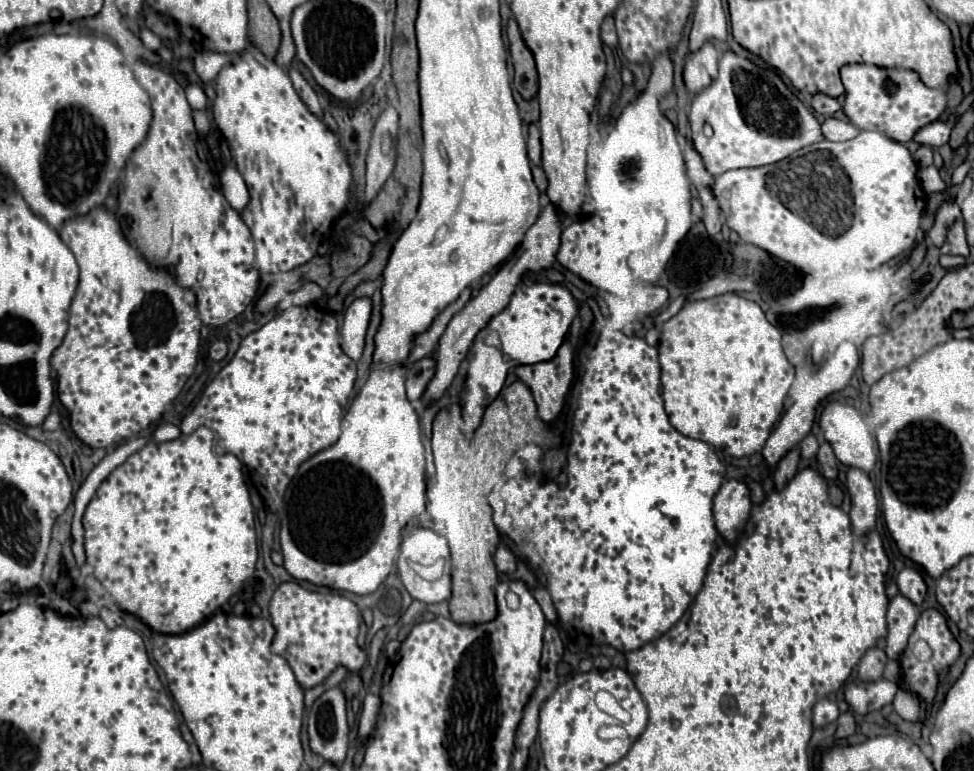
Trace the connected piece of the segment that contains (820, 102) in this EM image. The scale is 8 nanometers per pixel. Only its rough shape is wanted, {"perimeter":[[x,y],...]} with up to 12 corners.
{"perimeter":[[821,92],[811,96],[815,112],[833,116],[841,110],[835,98]]}

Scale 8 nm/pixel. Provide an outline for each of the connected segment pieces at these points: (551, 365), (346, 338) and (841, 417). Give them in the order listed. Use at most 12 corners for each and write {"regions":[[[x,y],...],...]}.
{"regions":[[[567,334],[555,358],[513,368],[531,388],[545,422],[559,416],[571,388]],[[357,298],[345,312],[341,348],[353,360],[363,354],[369,298]],[[827,402],[817,422],[841,464],[869,472],[877,456],[851,404]]]}

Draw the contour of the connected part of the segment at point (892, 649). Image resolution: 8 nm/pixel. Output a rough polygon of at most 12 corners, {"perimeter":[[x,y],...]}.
{"perimeter":[[897,594],[887,610],[887,658],[899,658],[917,608]]}

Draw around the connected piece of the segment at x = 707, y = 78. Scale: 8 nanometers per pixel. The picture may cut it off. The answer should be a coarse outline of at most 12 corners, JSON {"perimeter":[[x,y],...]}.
{"perimeter":[[711,42],[687,54],[687,92],[701,92],[717,78],[717,50]]}

